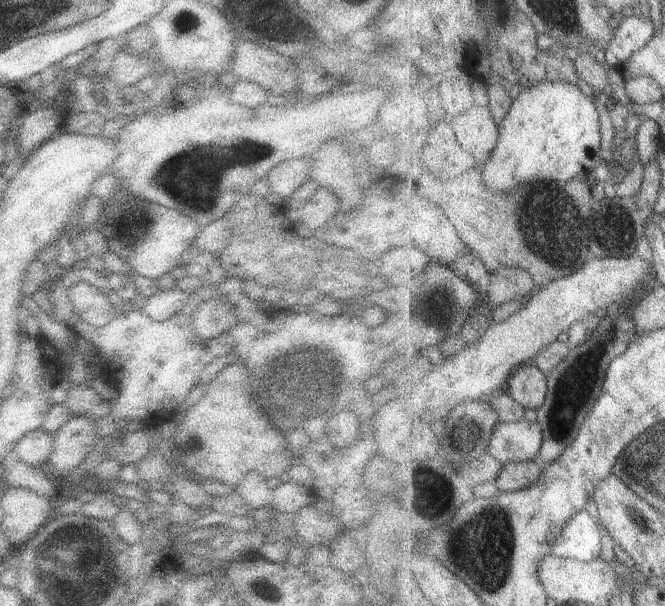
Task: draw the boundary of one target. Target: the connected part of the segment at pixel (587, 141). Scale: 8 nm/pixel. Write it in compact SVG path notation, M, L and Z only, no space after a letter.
M546 79L532 85L514 99L514 106L501 124L501 138L492 160L486 162L486 184L496 192L508 192L518 188L522 182L544 180L569 182L579 176L589 175L604 161L602 159L602 124L600 110L593 96L588 96L578 84L563 80Z

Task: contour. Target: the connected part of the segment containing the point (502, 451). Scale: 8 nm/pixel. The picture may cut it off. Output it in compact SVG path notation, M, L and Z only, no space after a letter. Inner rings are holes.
M528 419L500 422L492 437L489 453L502 465L534 460L546 444L546 432L540 422Z

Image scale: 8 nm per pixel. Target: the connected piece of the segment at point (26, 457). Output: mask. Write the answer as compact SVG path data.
M42 427L24 435L16 444L13 458L32 467L45 467L54 450L54 437L50 436Z

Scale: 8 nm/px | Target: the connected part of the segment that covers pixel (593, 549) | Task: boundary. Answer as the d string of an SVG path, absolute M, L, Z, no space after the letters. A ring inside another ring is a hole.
M593 509L578 512L578 514L566 524L566 528L562 530L562 534L552 540L554 554L556 554L556 556L562 556L562 558L574 558L588 562L603 558L602 540L604 540L604 536L602 536L602 528L600 528L600 526L602 526L600 519Z

